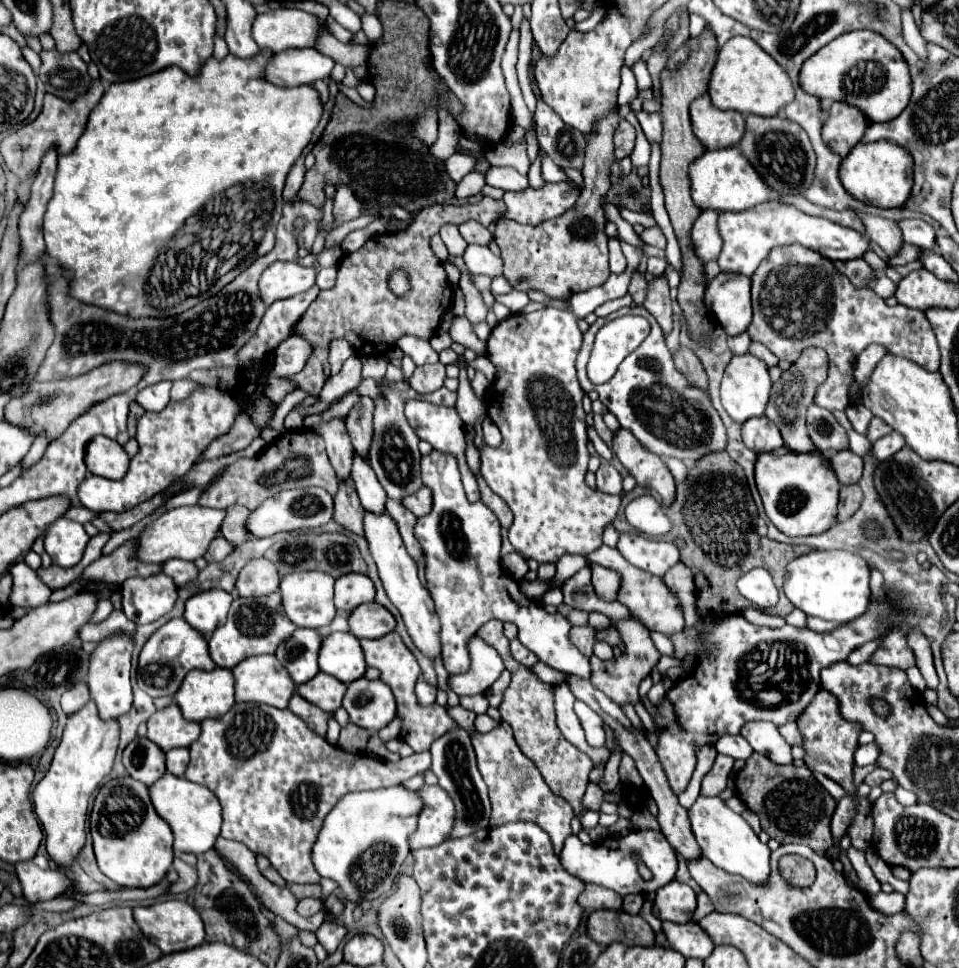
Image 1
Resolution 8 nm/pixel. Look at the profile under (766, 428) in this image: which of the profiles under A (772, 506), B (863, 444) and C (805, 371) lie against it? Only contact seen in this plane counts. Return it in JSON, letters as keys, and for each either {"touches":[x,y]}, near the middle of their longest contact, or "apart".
{"A":{"touches":[770,450]},"B":"apart","C":{"touches":[777,427]}}

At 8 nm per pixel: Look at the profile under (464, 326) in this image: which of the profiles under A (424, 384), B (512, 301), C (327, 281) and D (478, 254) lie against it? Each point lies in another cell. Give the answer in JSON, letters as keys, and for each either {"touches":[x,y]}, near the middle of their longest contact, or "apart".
{"A":"apart","B":"apart","C":"apart","D":"apart"}

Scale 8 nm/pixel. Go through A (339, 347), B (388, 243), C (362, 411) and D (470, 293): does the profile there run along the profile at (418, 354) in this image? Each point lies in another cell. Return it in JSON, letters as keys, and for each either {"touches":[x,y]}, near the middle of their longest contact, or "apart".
{"A":"apart","B":{"touches":[412,336]},"C":"apart","D":"apart"}

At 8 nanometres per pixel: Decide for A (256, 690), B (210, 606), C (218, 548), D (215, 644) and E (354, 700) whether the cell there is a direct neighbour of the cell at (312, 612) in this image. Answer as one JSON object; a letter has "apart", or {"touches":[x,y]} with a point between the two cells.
{"A":"apart","B":"apart","C":"apart","D":{"touches":[284,611]},"E":"apart"}

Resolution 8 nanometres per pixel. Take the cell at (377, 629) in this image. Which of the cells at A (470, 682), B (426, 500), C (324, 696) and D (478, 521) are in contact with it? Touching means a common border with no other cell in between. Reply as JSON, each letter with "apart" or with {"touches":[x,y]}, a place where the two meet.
{"A":"apart","B":"apart","C":"apart","D":"apart"}

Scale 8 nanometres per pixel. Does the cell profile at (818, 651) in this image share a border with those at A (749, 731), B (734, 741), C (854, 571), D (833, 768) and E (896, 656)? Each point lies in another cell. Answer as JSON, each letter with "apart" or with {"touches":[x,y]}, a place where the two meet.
{"A":{"touches":[759,720]},"B":{"touches":[729,733]},"C":{"touches":[861,614]},"D":{"touches":[808,704]},"E":{"touches":[888,631]}}

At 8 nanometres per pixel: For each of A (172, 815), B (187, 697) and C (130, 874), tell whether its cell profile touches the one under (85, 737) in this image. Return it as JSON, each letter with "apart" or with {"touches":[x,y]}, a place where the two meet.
{"A":"apart","B":"apart","C":{"touches":[99,788]}}

